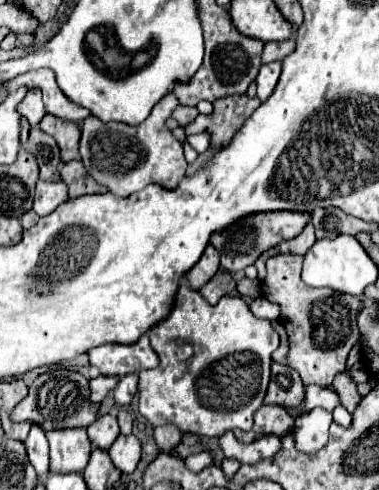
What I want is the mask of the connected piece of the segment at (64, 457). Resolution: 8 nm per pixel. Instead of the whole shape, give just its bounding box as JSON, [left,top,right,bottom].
[46,429,92,473]

